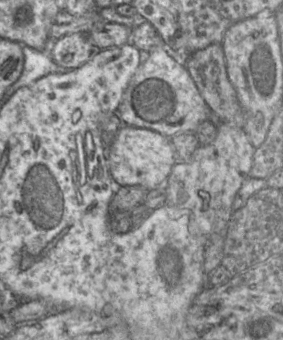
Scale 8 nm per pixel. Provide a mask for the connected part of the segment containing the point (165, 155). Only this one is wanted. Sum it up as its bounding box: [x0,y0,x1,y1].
[107,124,178,191]

